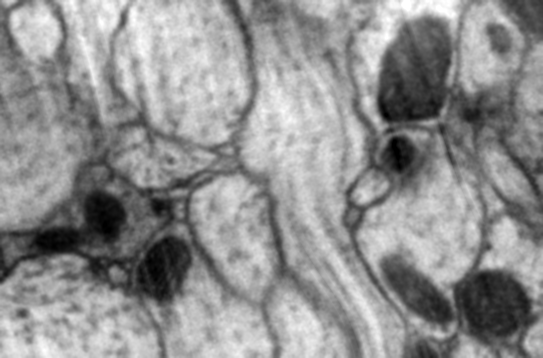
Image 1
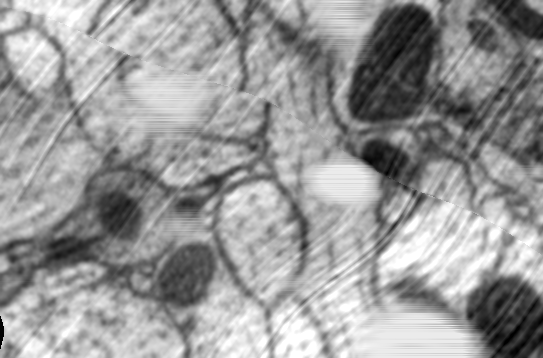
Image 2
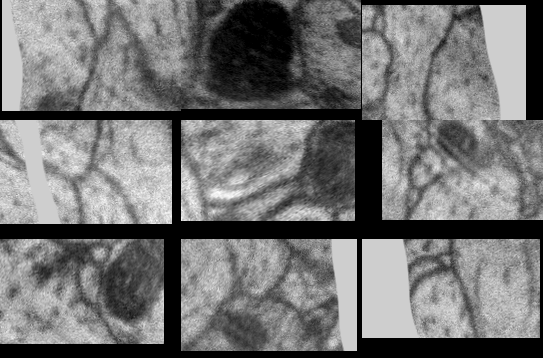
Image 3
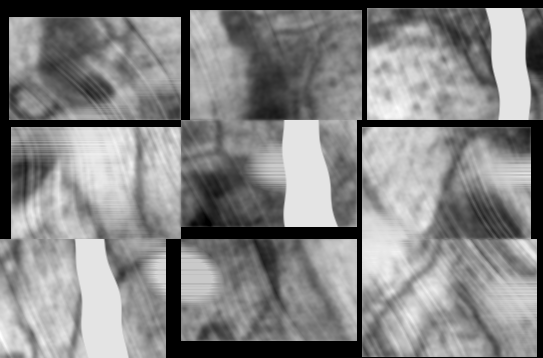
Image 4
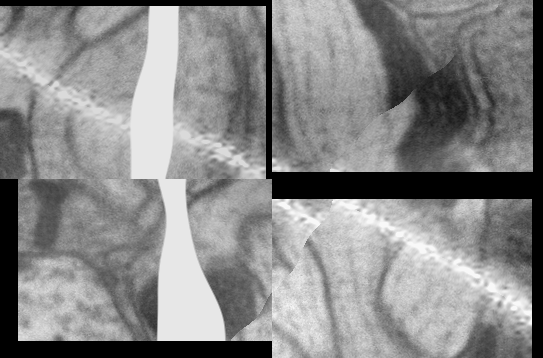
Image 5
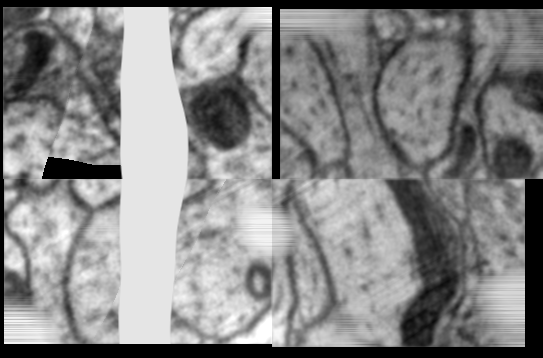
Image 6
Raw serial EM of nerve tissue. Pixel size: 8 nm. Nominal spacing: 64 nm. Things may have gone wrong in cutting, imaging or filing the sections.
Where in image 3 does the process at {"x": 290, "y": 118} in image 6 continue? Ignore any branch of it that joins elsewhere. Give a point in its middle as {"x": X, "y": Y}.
{"x": 439, "y": 323}

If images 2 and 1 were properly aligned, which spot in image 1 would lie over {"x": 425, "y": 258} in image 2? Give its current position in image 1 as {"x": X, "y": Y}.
{"x": 405, "y": 250}

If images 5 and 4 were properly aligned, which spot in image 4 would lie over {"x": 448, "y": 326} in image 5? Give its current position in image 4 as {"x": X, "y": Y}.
{"x": 415, "y": 200}

